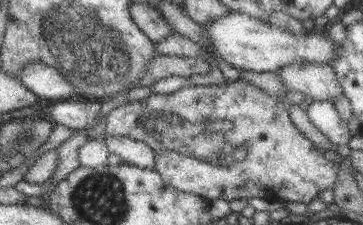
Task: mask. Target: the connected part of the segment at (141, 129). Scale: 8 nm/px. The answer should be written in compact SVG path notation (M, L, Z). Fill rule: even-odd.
M241 80L224 84L184 87L167 94L151 94L143 101L128 102L108 111L101 135L127 136L152 148L154 169L171 187L212 199L251 199L260 197L271 202L299 201L309 203L321 189L336 182L338 167L323 157L290 120L288 107L296 105L304 95L285 92L278 98Z

